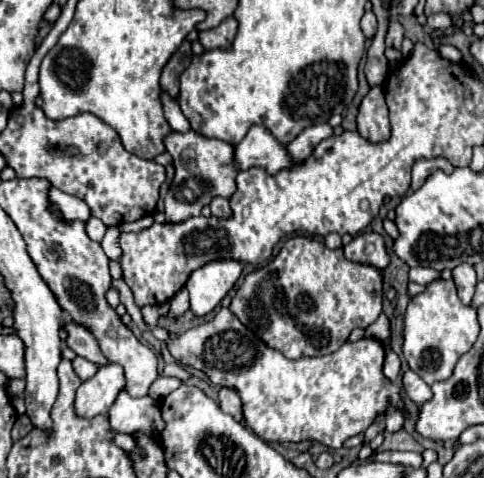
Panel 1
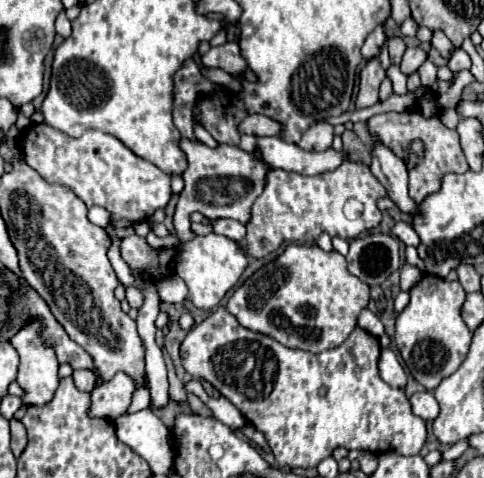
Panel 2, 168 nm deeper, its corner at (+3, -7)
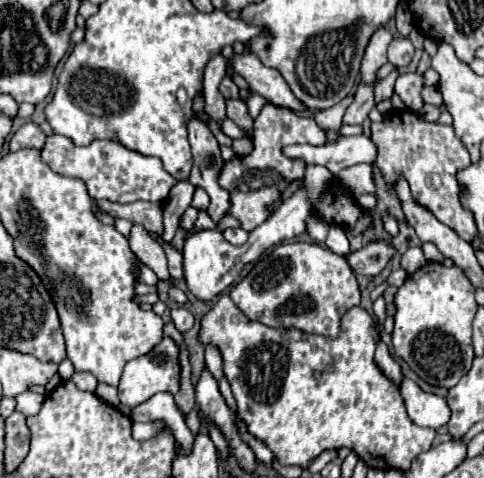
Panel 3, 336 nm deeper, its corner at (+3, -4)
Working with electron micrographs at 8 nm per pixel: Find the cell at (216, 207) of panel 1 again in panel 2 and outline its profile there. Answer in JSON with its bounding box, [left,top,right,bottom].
[212,218,246,242]

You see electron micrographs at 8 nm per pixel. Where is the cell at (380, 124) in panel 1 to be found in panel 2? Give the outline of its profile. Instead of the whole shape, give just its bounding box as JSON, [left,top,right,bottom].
[370,140,416,212]

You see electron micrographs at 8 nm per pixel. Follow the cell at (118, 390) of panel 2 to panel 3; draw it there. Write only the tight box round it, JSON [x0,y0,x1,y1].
[118,335,180,407]

